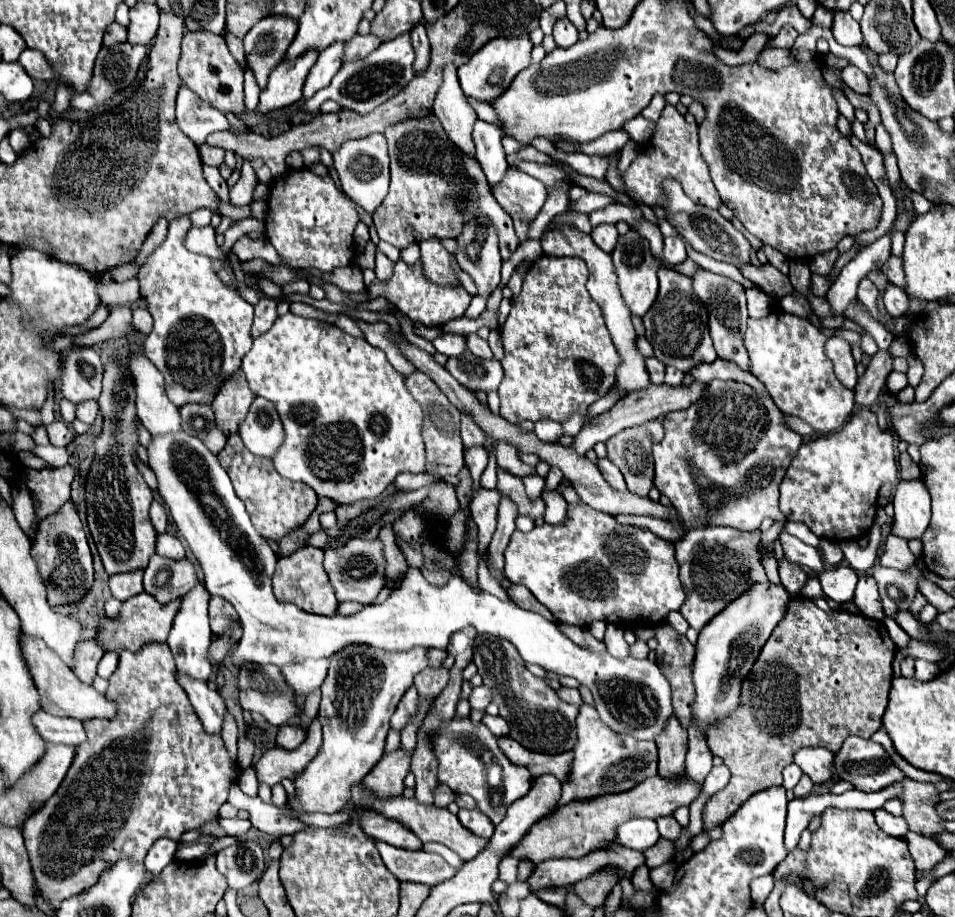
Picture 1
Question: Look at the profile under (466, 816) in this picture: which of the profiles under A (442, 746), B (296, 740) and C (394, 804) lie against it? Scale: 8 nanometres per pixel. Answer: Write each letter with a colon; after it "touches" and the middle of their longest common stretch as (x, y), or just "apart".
A: touches (486, 816)
B: apart
C: touches (469, 829)

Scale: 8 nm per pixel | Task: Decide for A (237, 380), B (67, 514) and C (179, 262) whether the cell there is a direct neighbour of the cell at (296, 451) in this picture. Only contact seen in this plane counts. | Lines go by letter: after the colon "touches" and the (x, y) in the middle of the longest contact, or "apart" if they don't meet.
A: touches (246, 382)
B: apart
C: touches (246, 353)

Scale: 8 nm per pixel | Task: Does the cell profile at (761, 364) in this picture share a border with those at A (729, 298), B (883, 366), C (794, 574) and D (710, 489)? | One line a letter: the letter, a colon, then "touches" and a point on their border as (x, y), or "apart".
A: touches (744, 345)
B: touches (853, 397)
C: apart
D: touches (775, 403)

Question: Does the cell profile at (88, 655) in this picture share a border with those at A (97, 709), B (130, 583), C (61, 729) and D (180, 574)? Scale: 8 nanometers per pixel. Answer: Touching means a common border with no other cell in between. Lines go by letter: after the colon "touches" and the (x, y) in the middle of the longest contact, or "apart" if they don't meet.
A: touches (77, 677)
B: apart
C: apart
D: apart

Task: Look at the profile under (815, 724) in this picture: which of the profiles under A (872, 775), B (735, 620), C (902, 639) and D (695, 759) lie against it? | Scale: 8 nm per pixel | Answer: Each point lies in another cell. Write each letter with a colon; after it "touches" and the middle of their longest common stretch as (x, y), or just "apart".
A: touches (850, 735)
B: touches (755, 660)
C: touches (889, 635)
D: touches (707, 744)

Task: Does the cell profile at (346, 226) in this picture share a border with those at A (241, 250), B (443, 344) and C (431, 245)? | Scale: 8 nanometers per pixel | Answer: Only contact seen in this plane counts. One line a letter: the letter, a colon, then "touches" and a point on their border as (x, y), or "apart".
A: touches (274, 248)
B: apart
C: apart

